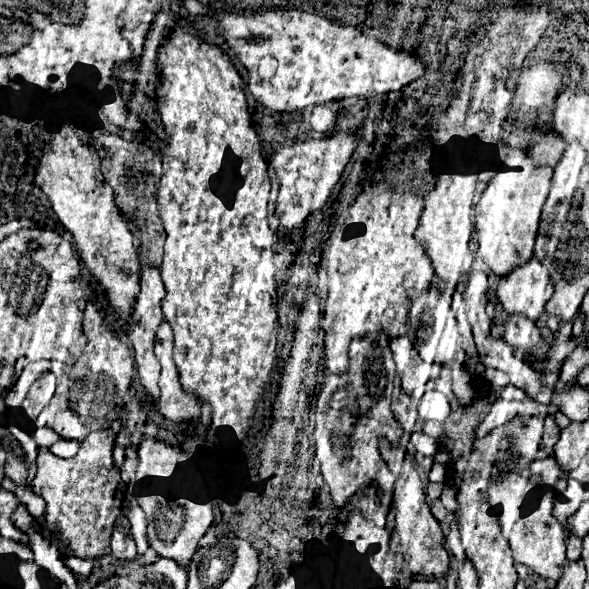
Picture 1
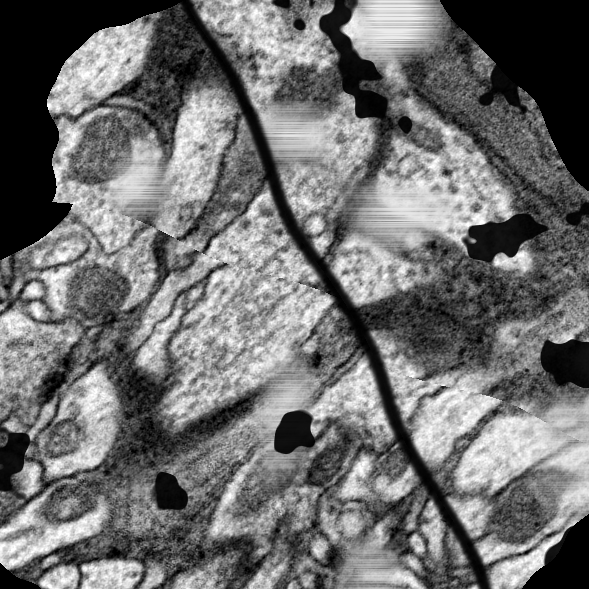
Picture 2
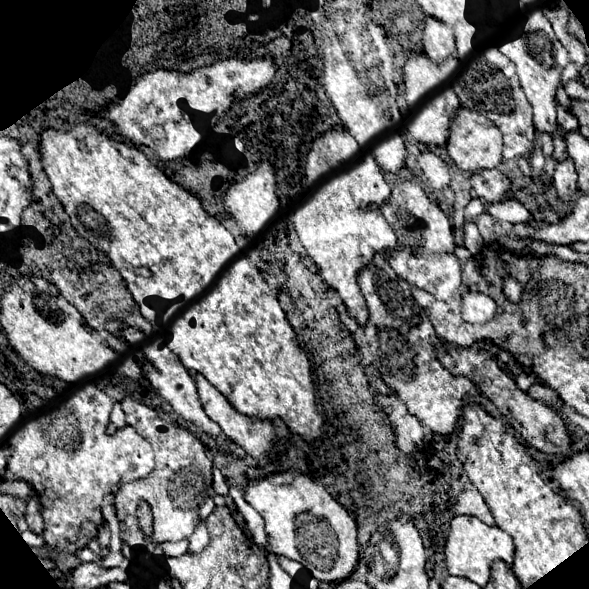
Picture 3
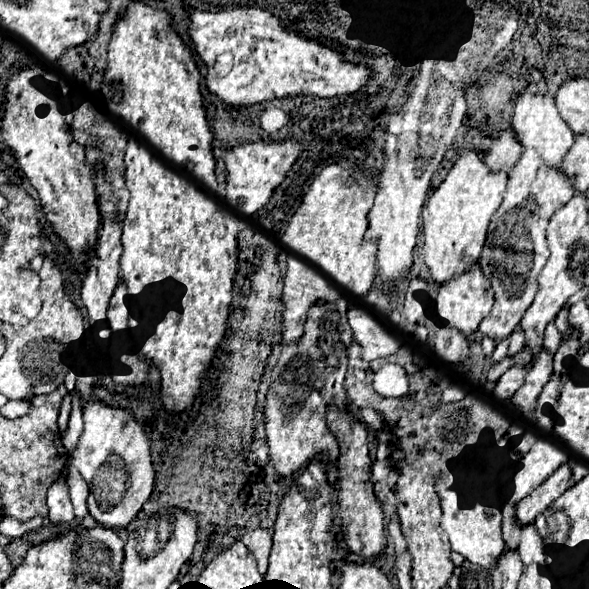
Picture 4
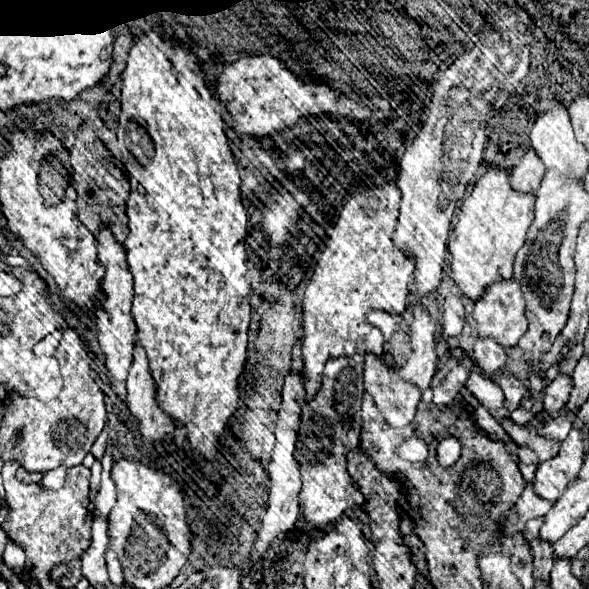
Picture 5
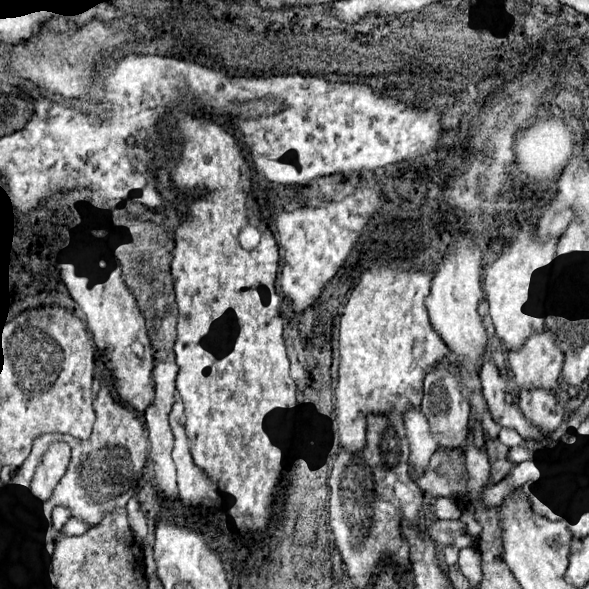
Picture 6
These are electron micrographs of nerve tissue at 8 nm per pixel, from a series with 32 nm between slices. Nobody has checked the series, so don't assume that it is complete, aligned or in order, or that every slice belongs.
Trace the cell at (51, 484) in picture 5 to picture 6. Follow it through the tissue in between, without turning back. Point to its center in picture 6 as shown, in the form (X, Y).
(74, 529)

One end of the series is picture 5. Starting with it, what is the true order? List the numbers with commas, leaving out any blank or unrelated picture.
5, 3, 4, 1, 2, 6

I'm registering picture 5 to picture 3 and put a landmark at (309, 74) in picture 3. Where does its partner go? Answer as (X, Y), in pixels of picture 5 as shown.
(400, 140)

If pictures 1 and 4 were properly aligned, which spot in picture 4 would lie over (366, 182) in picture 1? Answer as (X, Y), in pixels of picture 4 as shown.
(314, 184)

